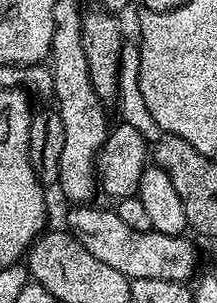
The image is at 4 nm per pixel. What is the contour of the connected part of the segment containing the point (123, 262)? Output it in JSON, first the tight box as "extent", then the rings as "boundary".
{"extent":[67,207,197,282],"boundary":[[[69,207],[67,231],[78,242],[82,242],[82,246],[86,246],[86,250],[90,250],[94,258],[106,262],[106,266],[114,266],[118,274],[131,281],[138,278],[166,278],[181,282],[191,281],[197,275],[196,248],[188,238],[134,230],[126,226],[126,222],[122,222],[122,218],[118,218],[118,214],[111,207],[92,207]]]}

